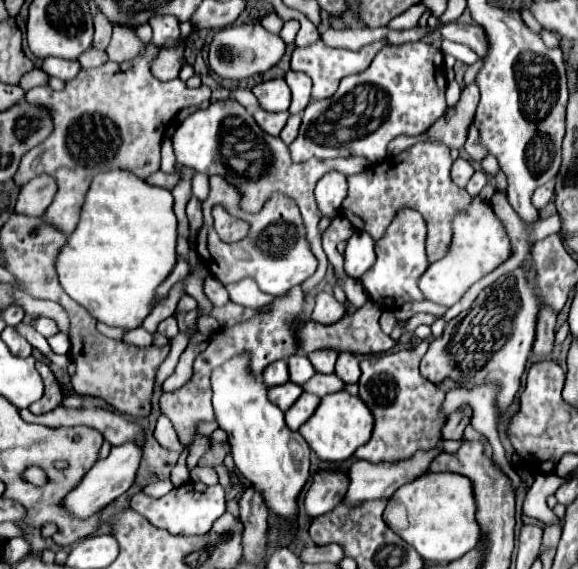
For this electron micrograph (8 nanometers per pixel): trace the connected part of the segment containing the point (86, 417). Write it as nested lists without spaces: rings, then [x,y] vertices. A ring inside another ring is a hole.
[[[55,407],[49,413],[33,415],[29,409],[19,411],[23,421],[27,423],[39,423],[45,427],[71,427],[71,425],[87,425],[101,431],[105,441],[109,441],[113,447],[123,443],[137,443],[139,447],[145,445],[145,429],[143,425],[125,419],[123,415],[103,409],[103,407]]]

